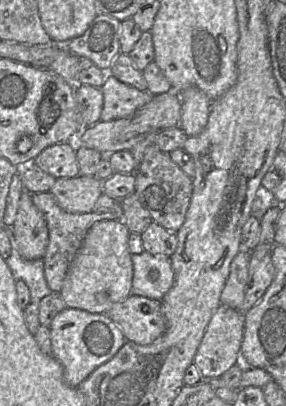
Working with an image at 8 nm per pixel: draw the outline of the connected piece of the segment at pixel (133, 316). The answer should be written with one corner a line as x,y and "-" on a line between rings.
130,294
106,313
123,332
126,341
149,345
166,329
160,301

